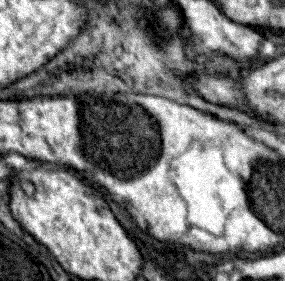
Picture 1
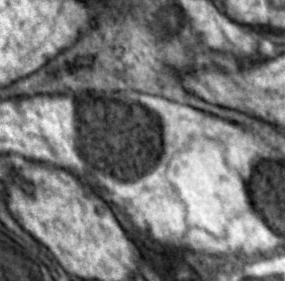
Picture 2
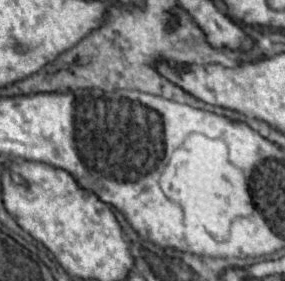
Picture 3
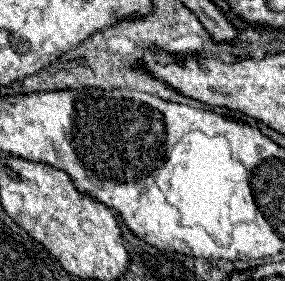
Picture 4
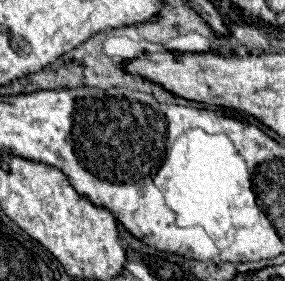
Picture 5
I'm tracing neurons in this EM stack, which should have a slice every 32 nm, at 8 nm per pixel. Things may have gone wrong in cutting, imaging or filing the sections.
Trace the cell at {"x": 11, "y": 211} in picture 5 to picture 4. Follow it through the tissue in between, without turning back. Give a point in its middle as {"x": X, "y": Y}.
{"x": 83, "y": 236}

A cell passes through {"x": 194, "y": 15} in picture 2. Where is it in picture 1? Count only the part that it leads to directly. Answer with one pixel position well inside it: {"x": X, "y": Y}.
{"x": 212, "y": 34}

